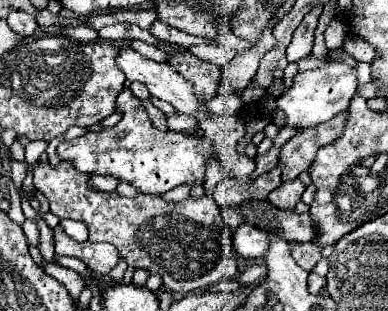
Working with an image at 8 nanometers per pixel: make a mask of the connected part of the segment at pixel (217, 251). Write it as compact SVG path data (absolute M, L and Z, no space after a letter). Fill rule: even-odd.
M61 160L55 166L49 162L37 162L33 170L35 190L39 190L49 200L53 214L57 214L59 218L71 218L71 220L85 222L89 226L89 242L109 242L119 250L119 256L125 258L129 266L145 268L149 272L159 272L167 290L185 294L197 288L205 288L209 284L223 282L237 272L237 258L225 256L229 246L227 246L227 238L223 236L223 232L227 228L223 224L221 208L217 206L213 198L209 196L191 198L189 196L181 202L165 202L159 196L151 196L151 194L139 194L135 198L127 198L117 192L93 190L89 186L89 180L91 180L91 174L79 172L73 162L65 162L65 160Z

